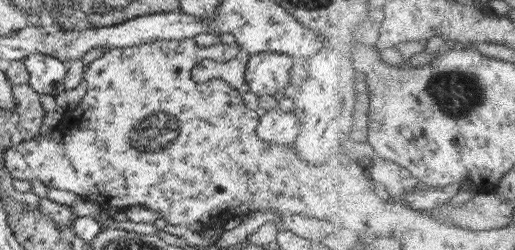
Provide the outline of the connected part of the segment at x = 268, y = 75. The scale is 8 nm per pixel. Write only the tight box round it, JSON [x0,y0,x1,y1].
[245,52,291,95]

